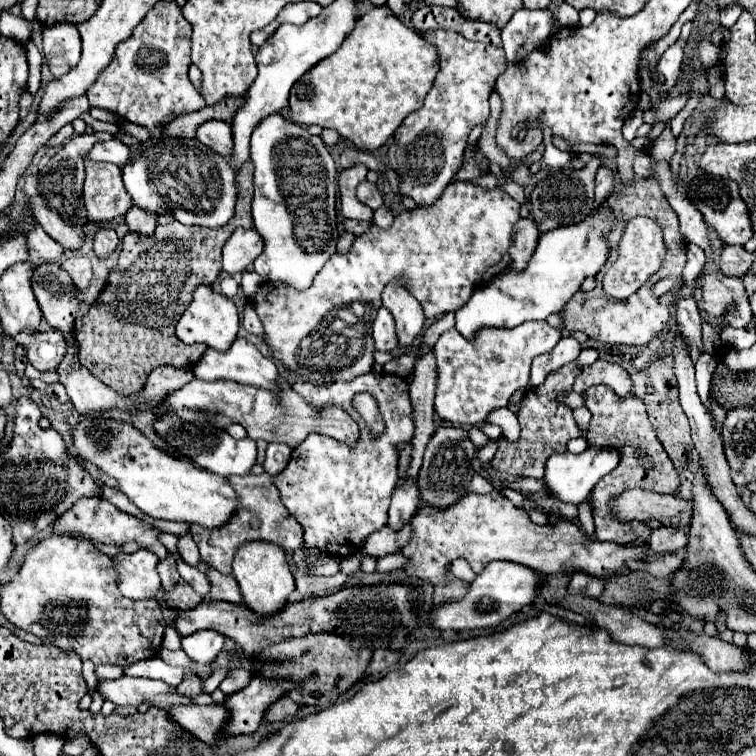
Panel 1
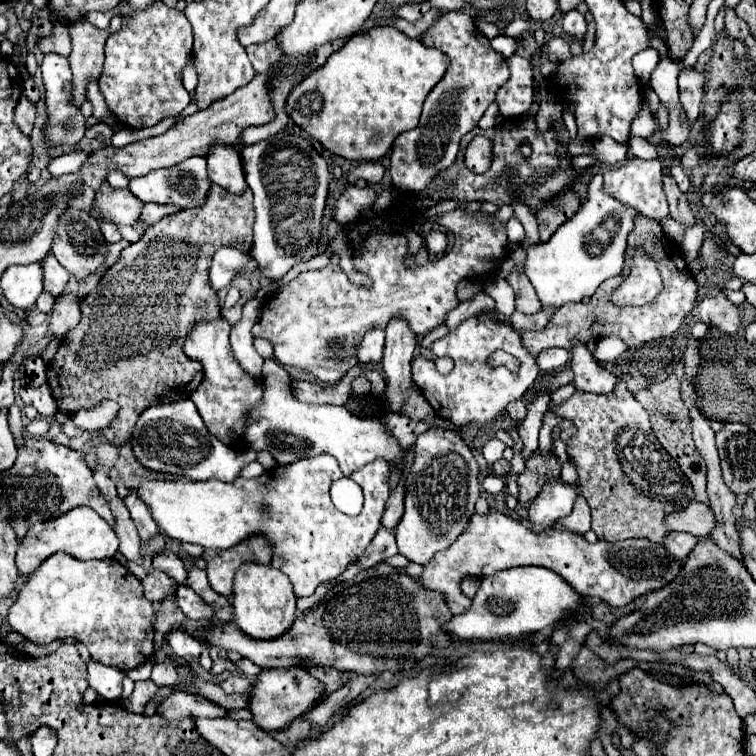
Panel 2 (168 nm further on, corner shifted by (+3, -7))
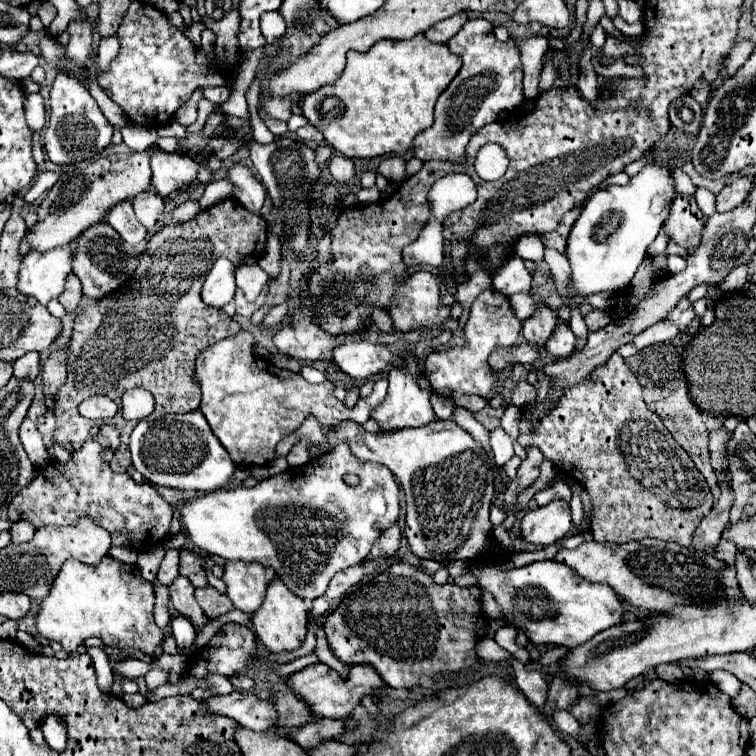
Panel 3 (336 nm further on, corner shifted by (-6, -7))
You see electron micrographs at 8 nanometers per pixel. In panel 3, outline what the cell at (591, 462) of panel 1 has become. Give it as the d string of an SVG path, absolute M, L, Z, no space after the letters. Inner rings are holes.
M552 500L544 508L528 510L520 524L520 536L534 546L550 546L566 538L572 528L566 500Z

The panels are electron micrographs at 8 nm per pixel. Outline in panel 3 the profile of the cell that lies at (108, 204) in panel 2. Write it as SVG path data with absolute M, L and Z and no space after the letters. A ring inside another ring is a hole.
M140 192L140 196L132 198L132 206L134 206L134 212L138 216L138 220L146 226L146 228L152 228L158 218L164 214L164 198L156 192Z

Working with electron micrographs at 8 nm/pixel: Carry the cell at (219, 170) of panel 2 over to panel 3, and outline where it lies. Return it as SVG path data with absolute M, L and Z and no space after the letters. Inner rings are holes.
M234 164L228 172L228 180L234 184L234 198L244 204L248 212L260 214L266 192L264 186L252 176L252 172L242 164Z

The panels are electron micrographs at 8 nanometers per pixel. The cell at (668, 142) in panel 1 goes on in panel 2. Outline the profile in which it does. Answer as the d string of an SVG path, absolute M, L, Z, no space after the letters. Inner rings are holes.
M671 174L663 176L663 190L667 194L667 200L669 200L669 212L675 220L683 222L685 226L693 226L695 224L695 216L689 208L689 202L687 202L687 196L679 190L675 178Z

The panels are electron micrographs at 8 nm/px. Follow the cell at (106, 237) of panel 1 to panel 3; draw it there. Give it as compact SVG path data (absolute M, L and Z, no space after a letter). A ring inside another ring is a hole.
M128 200L112 206L108 210L108 216L106 216L106 222L116 230L120 232L120 236L128 242L128 244L140 244L144 238L146 238L146 228L136 220L134 216L134 210L132 210L132 204Z

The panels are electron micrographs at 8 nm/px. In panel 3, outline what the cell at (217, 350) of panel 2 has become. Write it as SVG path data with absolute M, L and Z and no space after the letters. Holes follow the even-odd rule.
M242 330L236 336L212 344L196 358L196 380L202 392L200 412L236 466L270 464L276 458L276 444L286 434L300 428L308 416L314 416L322 428L340 424L340 420L364 424L372 408L386 398L388 380L380 378L368 398L360 398L354 408L348 408L344 402L336 400L332 382L326 380L316 386L306 382L302 374L280 370L272 366L270 360L256 358L252 344L254 336Z

